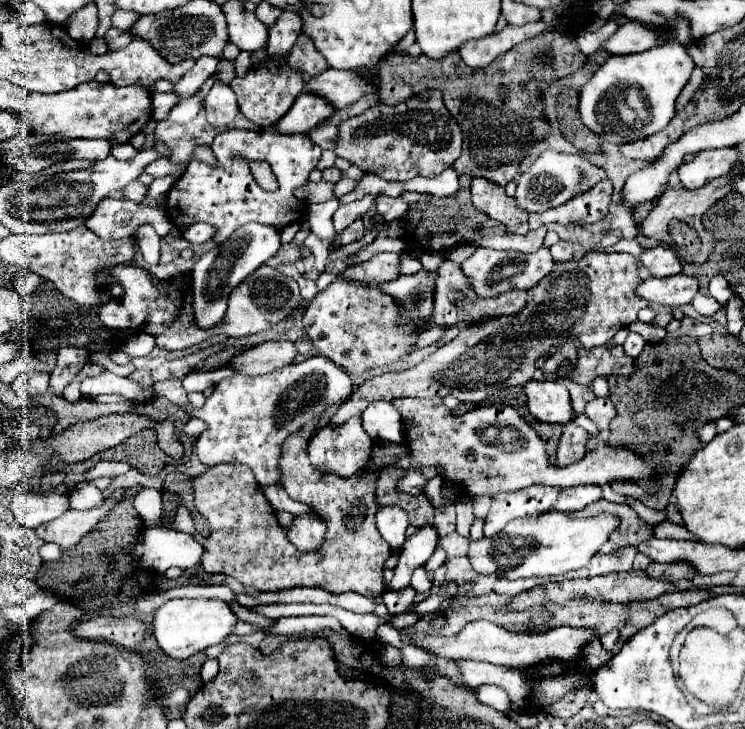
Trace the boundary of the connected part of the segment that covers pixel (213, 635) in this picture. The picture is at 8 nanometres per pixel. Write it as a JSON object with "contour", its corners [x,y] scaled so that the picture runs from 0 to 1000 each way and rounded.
{"contour":[[[230,822],[208,838],[205,846],[205,874],[213,888],[235,904],[251,904],[267,893],[275,893],[283,885],[297,882],[310,860],[318,855],[318,846],[302,824],[294,822]]]}

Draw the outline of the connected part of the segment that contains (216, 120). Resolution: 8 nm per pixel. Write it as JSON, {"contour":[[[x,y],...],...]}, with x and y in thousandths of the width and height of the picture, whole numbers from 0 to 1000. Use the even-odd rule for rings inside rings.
{"contour":[[[289,114],[275,133],[275,152],[278,152],[278,166],[286,174],[305,174],[321,155],[313,122],[307,117]]]}

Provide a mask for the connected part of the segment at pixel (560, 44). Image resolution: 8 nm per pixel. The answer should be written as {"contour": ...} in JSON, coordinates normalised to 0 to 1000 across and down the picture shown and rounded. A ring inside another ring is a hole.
{"contour":[[[740,43],[686,64],[648,95],[627,92],[613,75],[597,75],[597,81],[584,84],[573,75],[552,78],[525,70],[517,81],[511,81],[511,86],[506,86],[511,103],[509,133],[519,144],[533,144],[546,133],[565,128],[565,117],[568,122],[589,122],[603,155],[621,177],[621,210],[608,224],[613,240],[648,243],[678,257],[697,235],[697,224],[710,204],[737,182],[737,171],[729,163],[726,125],[745,106],[758,106],[785,86],[788,78],[777,70],[769,48]],[[729,70],[742,75],[742,84],[734,92],[726,89],[726,81],[721,81]]]}

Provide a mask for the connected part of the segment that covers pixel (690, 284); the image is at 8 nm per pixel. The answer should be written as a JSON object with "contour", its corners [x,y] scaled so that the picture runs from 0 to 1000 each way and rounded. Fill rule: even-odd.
{"contour":[[[911,374],[903,380],[874,380],[863,385],[855,394],[855,405],[874,418],[895,418],[895,421],[911,421],[919,416],[928,416],[933,402],[938,399],[938,383]]]}

